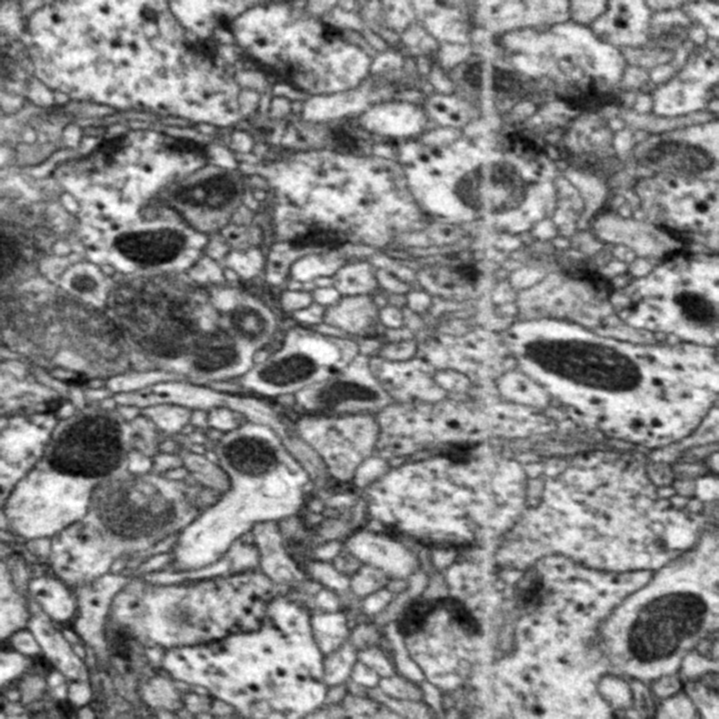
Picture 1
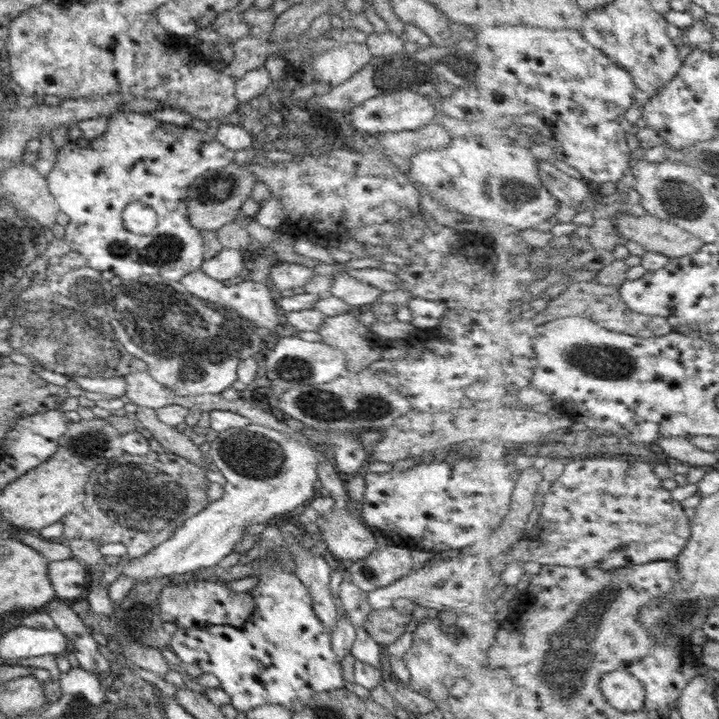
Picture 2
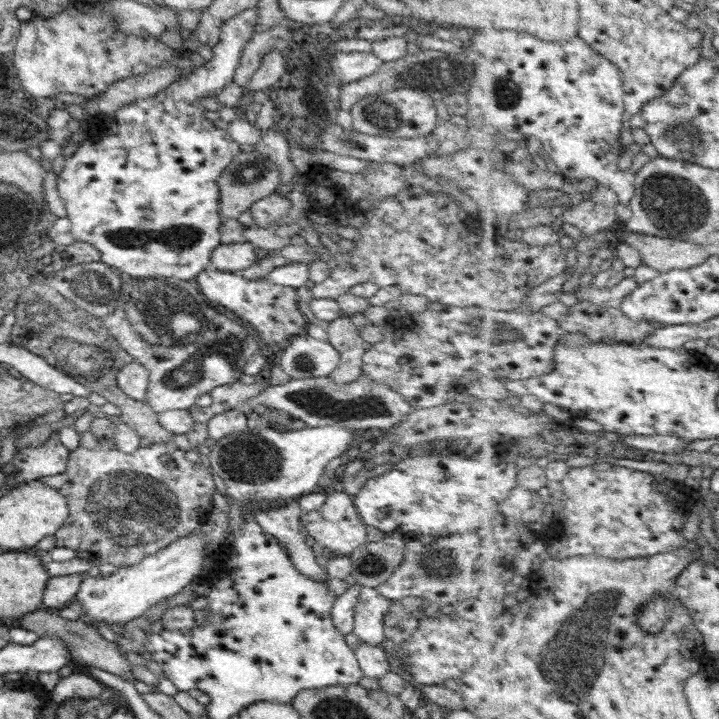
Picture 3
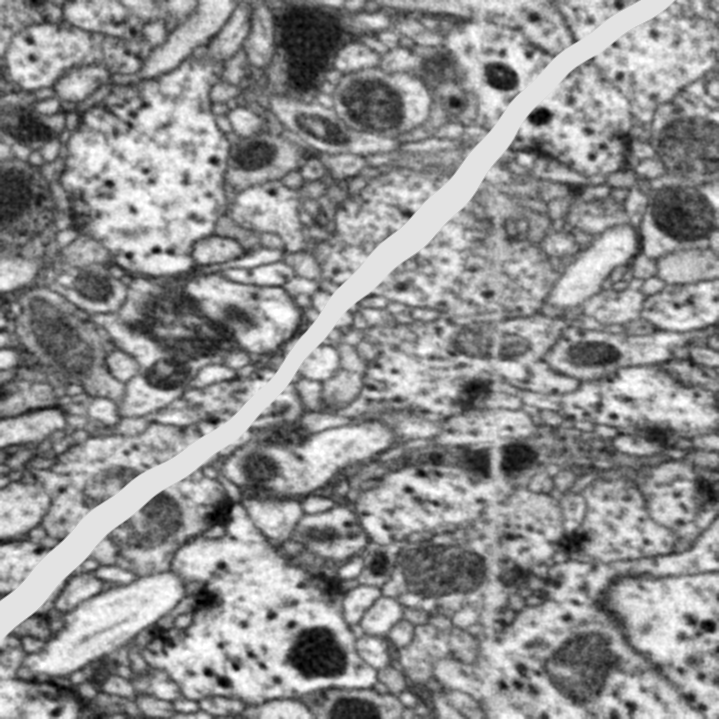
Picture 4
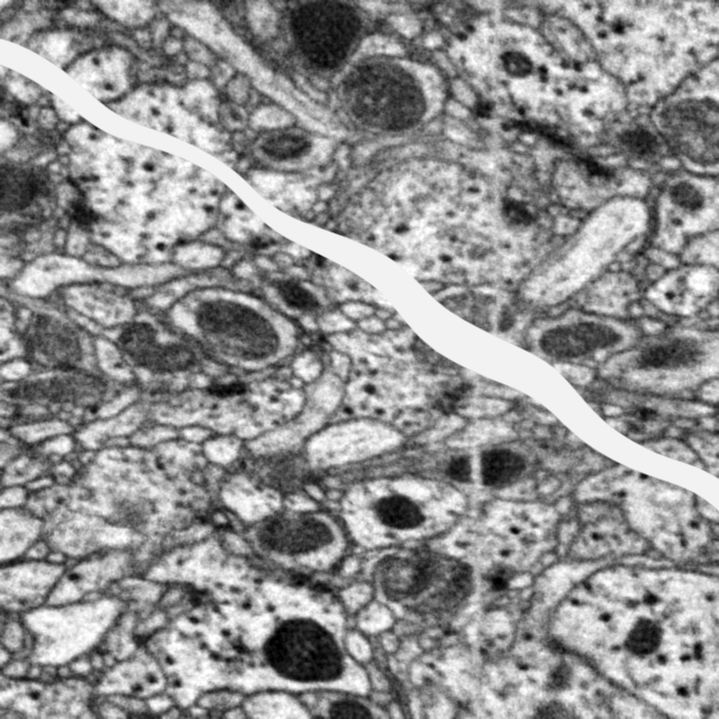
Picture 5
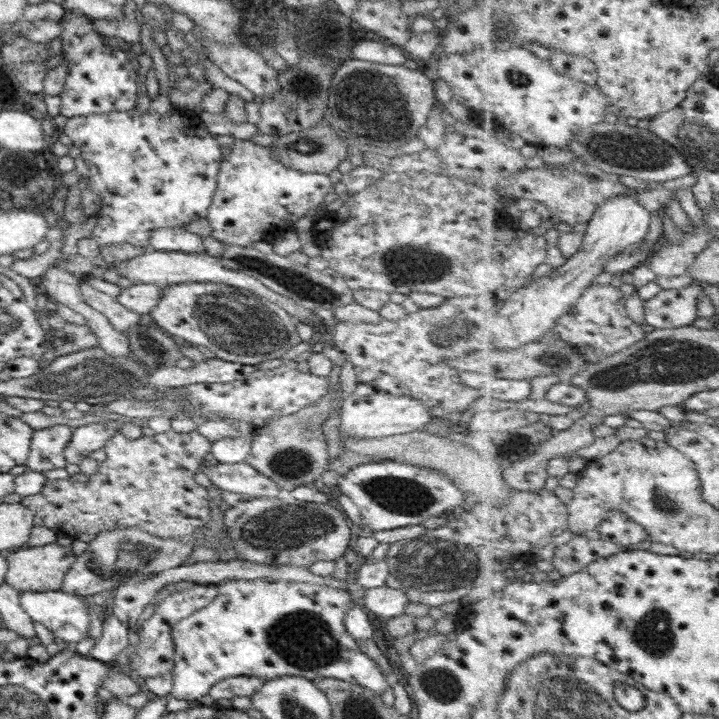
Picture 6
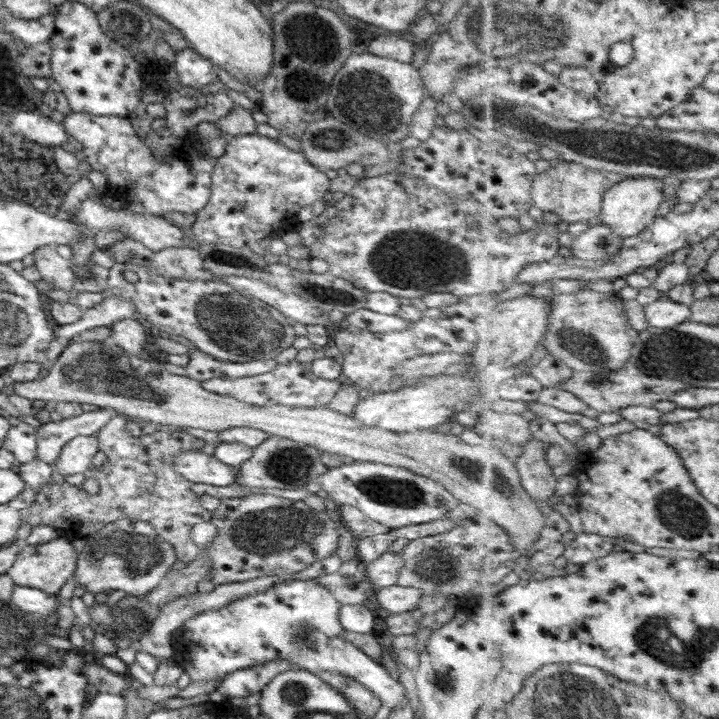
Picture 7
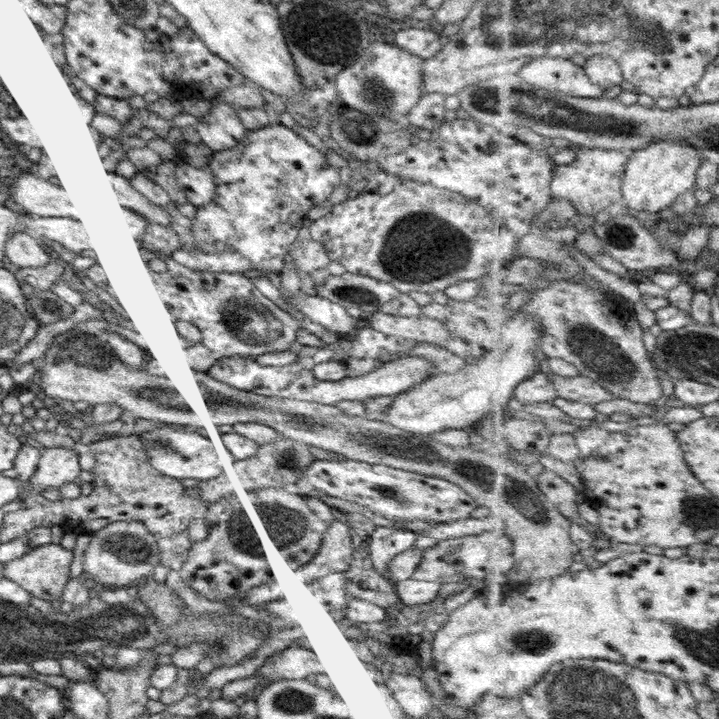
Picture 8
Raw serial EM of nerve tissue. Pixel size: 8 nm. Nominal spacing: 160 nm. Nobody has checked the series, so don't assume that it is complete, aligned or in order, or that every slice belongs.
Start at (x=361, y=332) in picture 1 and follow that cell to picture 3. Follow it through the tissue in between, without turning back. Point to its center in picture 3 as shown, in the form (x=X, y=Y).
(x=341, y=335)

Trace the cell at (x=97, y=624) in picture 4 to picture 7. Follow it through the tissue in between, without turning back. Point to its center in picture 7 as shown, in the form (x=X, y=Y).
(x=29, y=600)

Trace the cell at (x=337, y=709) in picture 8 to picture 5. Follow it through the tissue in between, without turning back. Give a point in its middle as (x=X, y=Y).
(x=282, y=712)

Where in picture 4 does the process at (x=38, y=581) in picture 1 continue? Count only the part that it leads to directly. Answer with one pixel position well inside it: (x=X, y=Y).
(x=82, y=587)

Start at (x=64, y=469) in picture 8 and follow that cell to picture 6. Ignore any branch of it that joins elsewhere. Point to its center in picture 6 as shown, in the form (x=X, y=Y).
(x=86, y=439)

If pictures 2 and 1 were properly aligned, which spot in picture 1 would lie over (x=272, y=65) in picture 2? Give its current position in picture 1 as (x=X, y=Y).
(x=272, y=68)

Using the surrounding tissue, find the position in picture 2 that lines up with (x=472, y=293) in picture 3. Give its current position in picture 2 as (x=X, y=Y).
(x=487, y=296)

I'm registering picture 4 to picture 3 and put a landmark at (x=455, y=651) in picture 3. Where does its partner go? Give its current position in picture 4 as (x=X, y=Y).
(x=458, y=655)

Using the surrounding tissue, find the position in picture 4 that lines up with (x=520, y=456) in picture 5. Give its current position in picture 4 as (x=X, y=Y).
(x=538, y=448)

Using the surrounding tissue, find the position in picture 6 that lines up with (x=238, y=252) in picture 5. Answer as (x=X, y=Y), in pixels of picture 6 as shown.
(x=242, y=245)

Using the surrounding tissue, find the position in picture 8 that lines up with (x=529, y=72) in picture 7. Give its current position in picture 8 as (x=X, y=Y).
(x=548, y=56)

